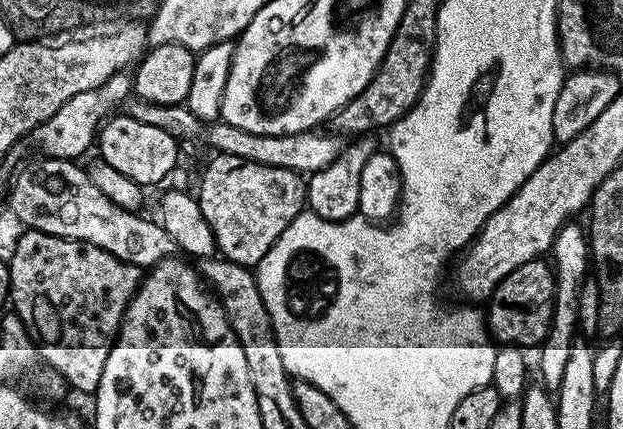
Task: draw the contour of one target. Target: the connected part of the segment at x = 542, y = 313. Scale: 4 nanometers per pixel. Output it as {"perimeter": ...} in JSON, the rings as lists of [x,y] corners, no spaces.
{"perimeter":[[[543,257],[522,264],[522,268],[514,268],[510,276],[506,276],[493,288],[491,298],[487,299],[486,321],[489,335],[497,343],[506,346],[539,347],[550,332],[555,295],[556,271]]]}

